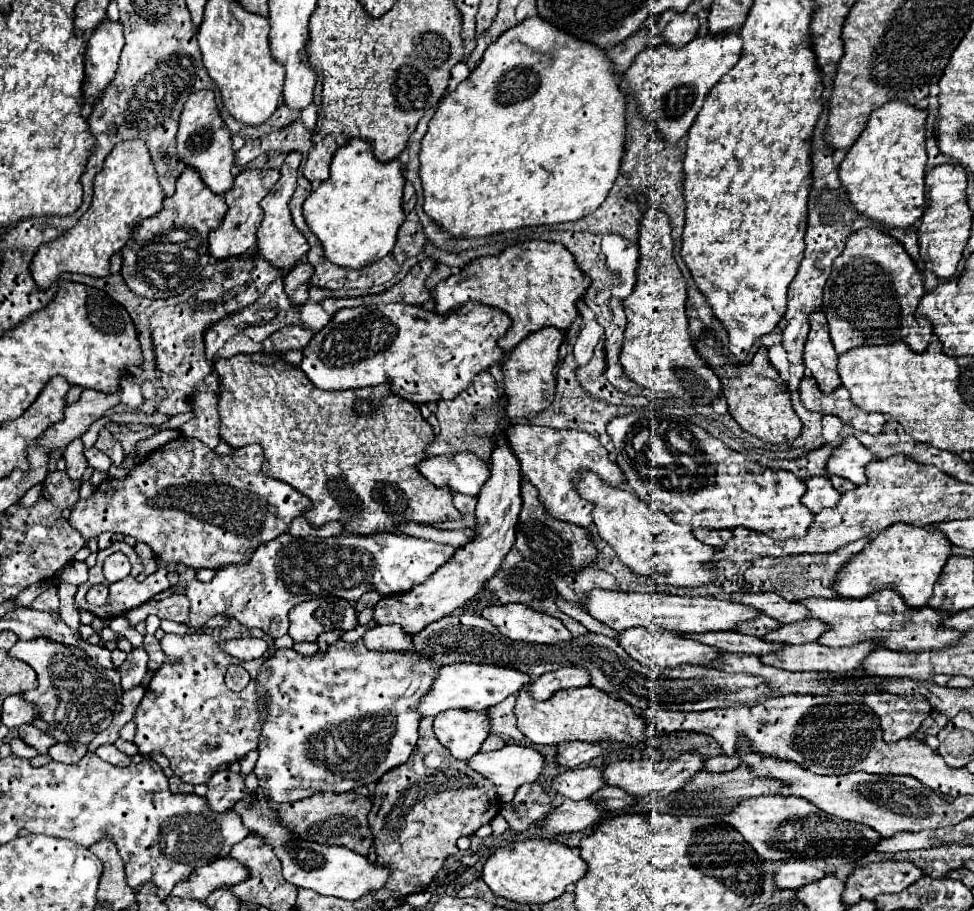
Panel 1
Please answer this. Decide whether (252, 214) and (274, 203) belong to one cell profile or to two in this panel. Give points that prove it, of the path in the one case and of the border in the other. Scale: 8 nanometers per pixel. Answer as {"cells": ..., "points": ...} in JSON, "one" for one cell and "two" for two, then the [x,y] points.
{"cells":"two","points":[[256,247],[256,233],[263,221],[263,209],[260,207],[260,203],[279,181],[280,170]]}

